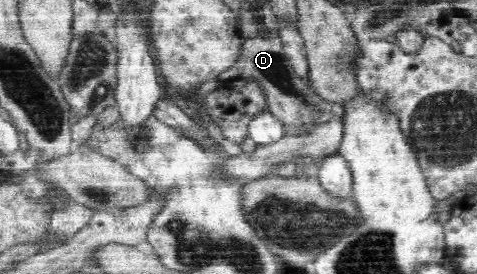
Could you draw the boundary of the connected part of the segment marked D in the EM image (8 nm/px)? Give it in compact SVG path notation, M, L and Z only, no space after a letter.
M275 34L275 38L245 38L243 37L243 46L241 46L241 56L238 58L235 66L233 68L229 68L229 70L225 70L219 76L220 80L227 81L229 79L238 79L241 77L243 80L253 80L257 81L262 88L262 92L265 93L265 98L267 101L266 111L269 113L273 113L285 126L287 129L287 135L301 135L301 131L299 128L305 124L305 122L310 122L310 124L323 124L323 122L329 122L329 120L340 120L342 119L343 113L345 109L343 109L342 104L333 104L328 100L325 100L322 96L319 96L311 87L307 87L307 83L295 73L295 69L293 68L293 64L289 60L288 55L284 51L281 42L279 42L279 38L277 38L277 34Z

